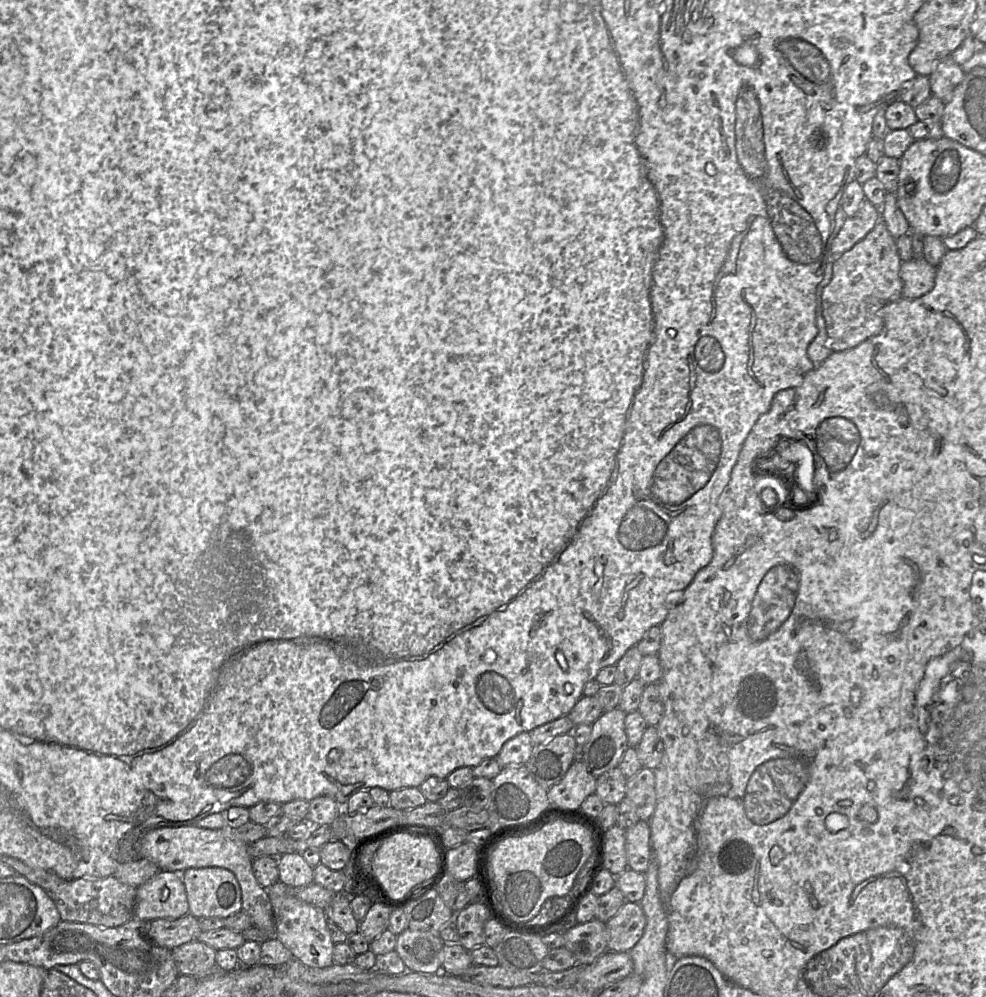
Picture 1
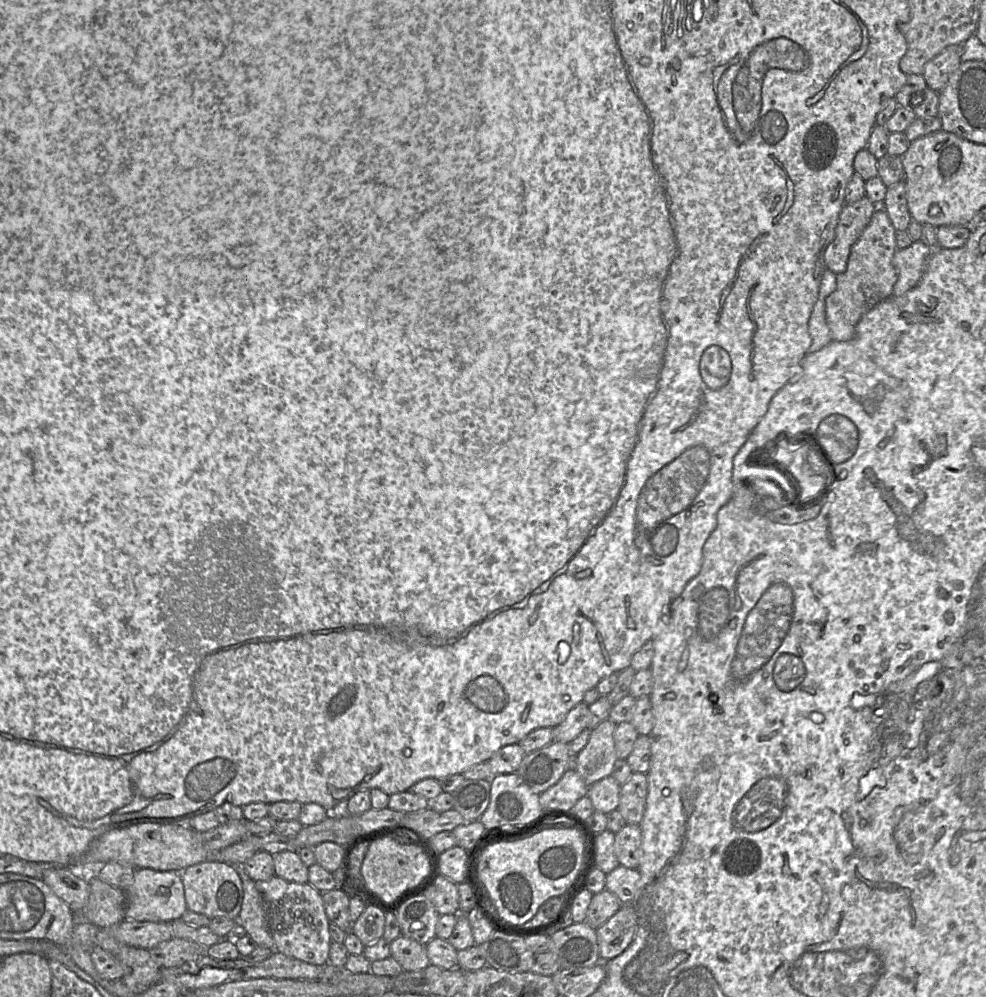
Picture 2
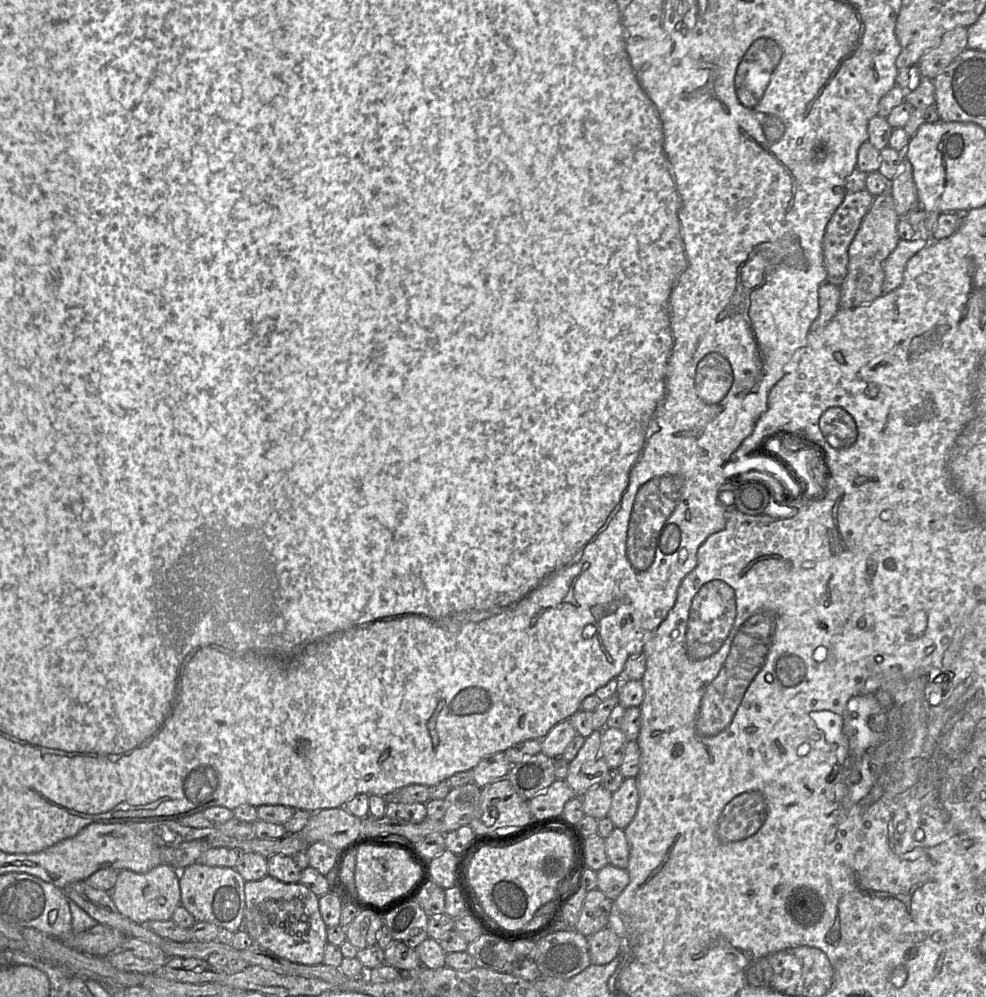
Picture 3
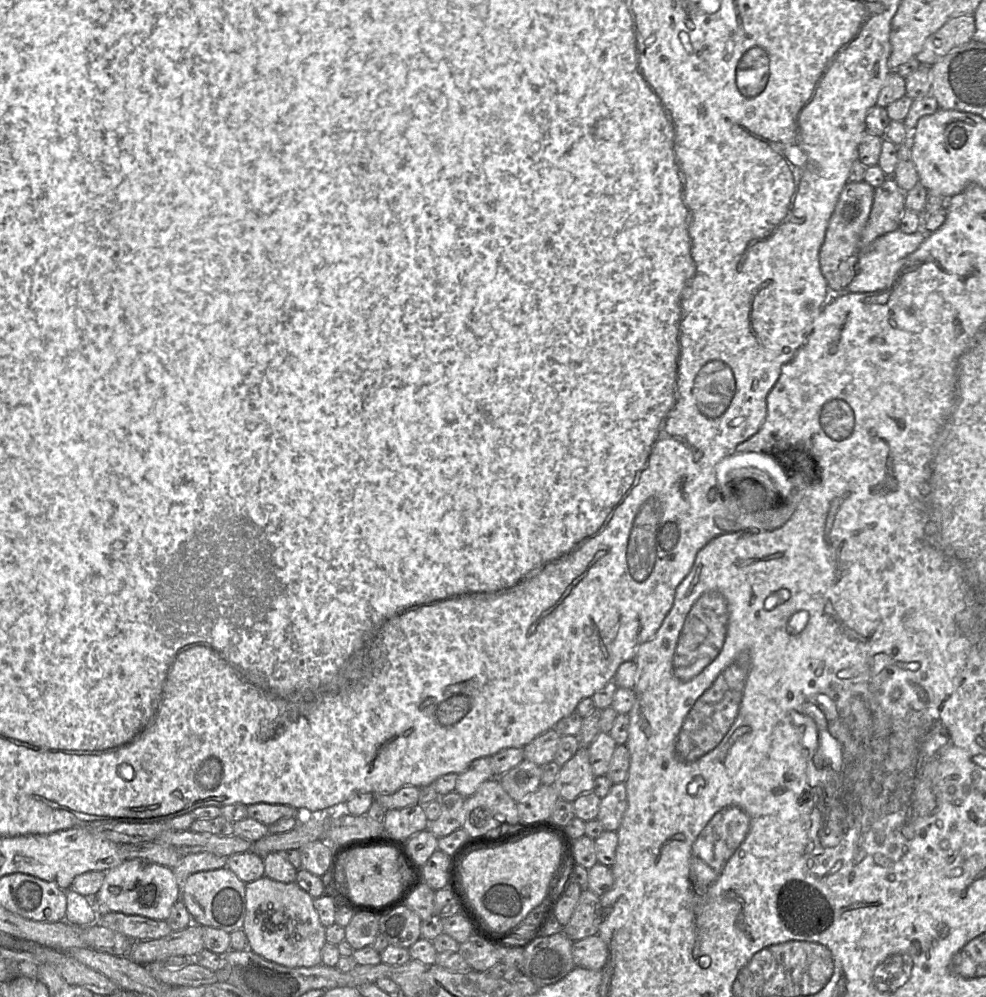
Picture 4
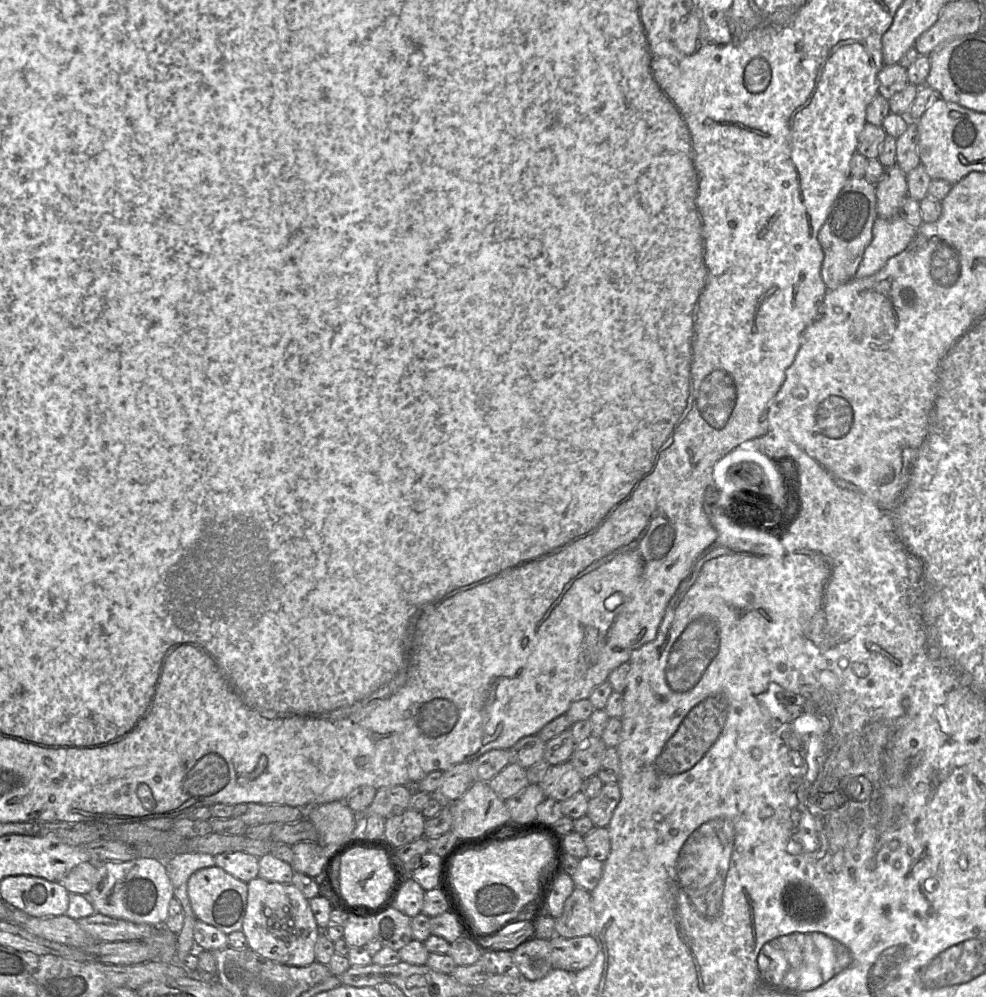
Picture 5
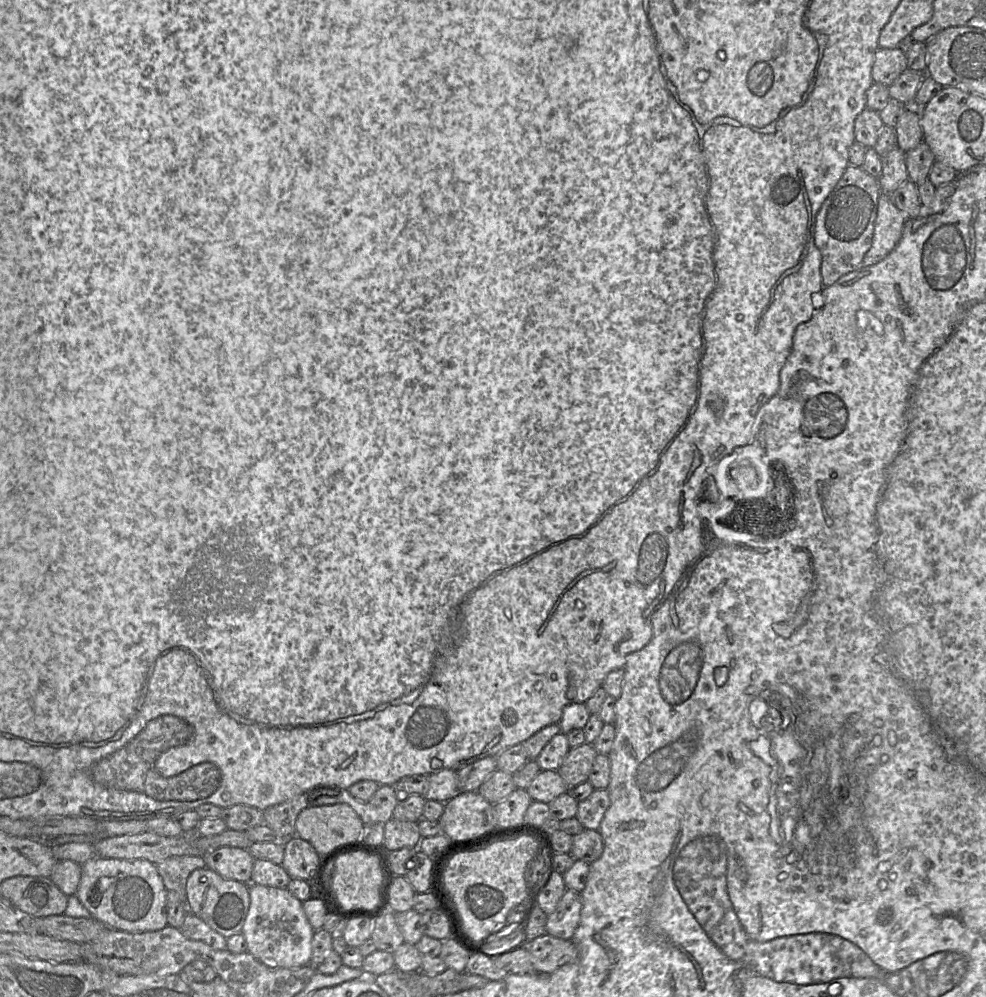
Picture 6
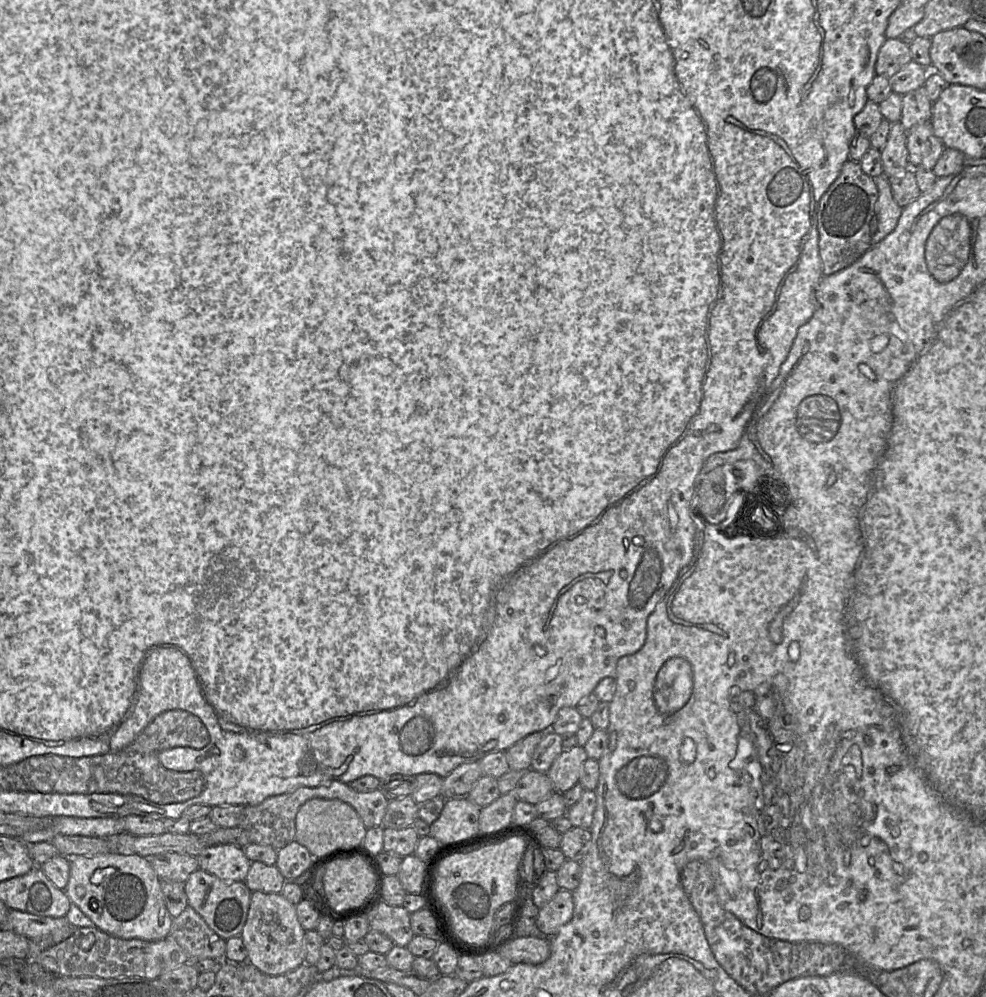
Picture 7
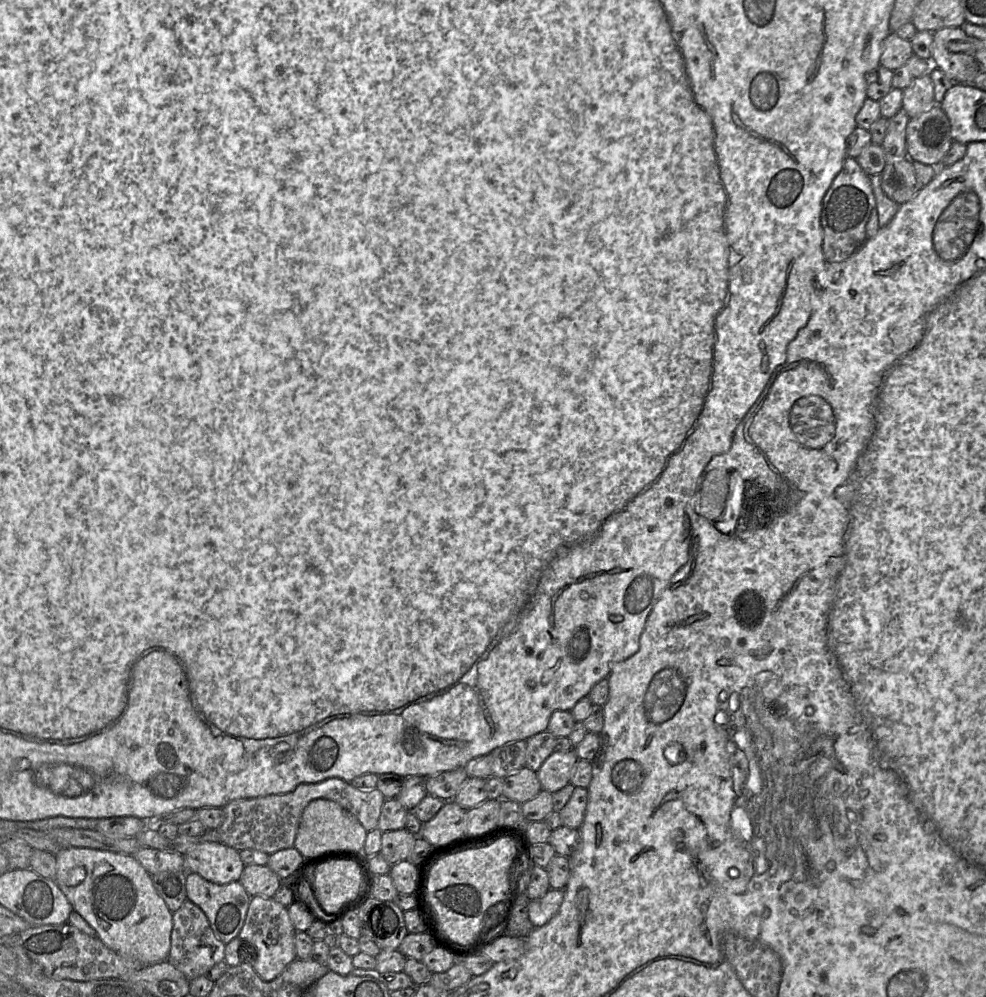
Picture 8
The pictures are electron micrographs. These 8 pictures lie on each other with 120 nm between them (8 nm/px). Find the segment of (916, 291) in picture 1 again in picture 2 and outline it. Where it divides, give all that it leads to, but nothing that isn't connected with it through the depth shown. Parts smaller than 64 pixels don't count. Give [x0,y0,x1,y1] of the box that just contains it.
[893,240,933,296]

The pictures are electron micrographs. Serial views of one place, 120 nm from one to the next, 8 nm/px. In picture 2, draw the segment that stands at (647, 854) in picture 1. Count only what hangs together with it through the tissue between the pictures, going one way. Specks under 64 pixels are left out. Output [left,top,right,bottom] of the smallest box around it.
[615,824,642,869]

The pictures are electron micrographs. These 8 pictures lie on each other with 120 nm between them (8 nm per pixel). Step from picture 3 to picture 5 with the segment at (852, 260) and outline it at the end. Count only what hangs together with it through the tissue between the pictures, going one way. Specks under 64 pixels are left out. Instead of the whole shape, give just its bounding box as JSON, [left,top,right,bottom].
[875,164,908,219]

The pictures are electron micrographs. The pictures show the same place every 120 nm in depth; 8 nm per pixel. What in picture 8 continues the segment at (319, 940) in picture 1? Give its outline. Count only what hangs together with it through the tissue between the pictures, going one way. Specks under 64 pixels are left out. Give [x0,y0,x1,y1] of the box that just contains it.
[238,896,297,981]

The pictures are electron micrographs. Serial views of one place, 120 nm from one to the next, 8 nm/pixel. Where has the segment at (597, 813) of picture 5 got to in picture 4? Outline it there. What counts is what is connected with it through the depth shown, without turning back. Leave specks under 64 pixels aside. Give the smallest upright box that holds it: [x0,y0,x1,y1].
[596,783,627,832]

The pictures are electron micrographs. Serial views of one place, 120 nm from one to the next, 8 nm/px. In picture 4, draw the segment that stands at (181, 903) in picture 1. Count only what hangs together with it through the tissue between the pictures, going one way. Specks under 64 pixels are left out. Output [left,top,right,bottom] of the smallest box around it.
[90,859,180,920]

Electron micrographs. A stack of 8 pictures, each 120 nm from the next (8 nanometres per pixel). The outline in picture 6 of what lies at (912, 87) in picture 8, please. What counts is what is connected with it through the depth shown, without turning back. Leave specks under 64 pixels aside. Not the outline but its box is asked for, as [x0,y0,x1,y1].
[894,100,925,152]

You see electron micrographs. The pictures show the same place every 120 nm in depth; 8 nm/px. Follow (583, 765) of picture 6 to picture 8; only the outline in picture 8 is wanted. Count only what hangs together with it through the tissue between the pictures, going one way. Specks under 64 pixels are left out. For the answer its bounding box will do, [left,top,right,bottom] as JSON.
[536,747,578,794]

